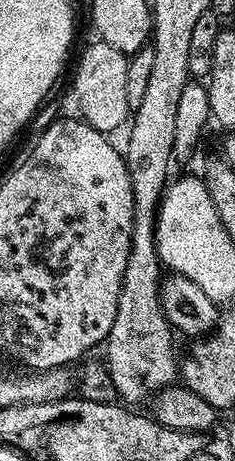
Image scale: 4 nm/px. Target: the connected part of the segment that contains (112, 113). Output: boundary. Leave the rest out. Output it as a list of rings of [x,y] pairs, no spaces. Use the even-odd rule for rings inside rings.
[[[99,39],[93,40],[93,45],[88,45],[80,53],[80,58],[76,61],[76,74],[72,77],[72,89],[76,92],[76,105],[80,108],[79,116],[90,127],[94,127],[99,133],[112,135],[112,132],[120,124],[127,122],[130,117],[128,107],[128,96],[126,95],[126,67],[128,57],[122,51],[110,47]]]

